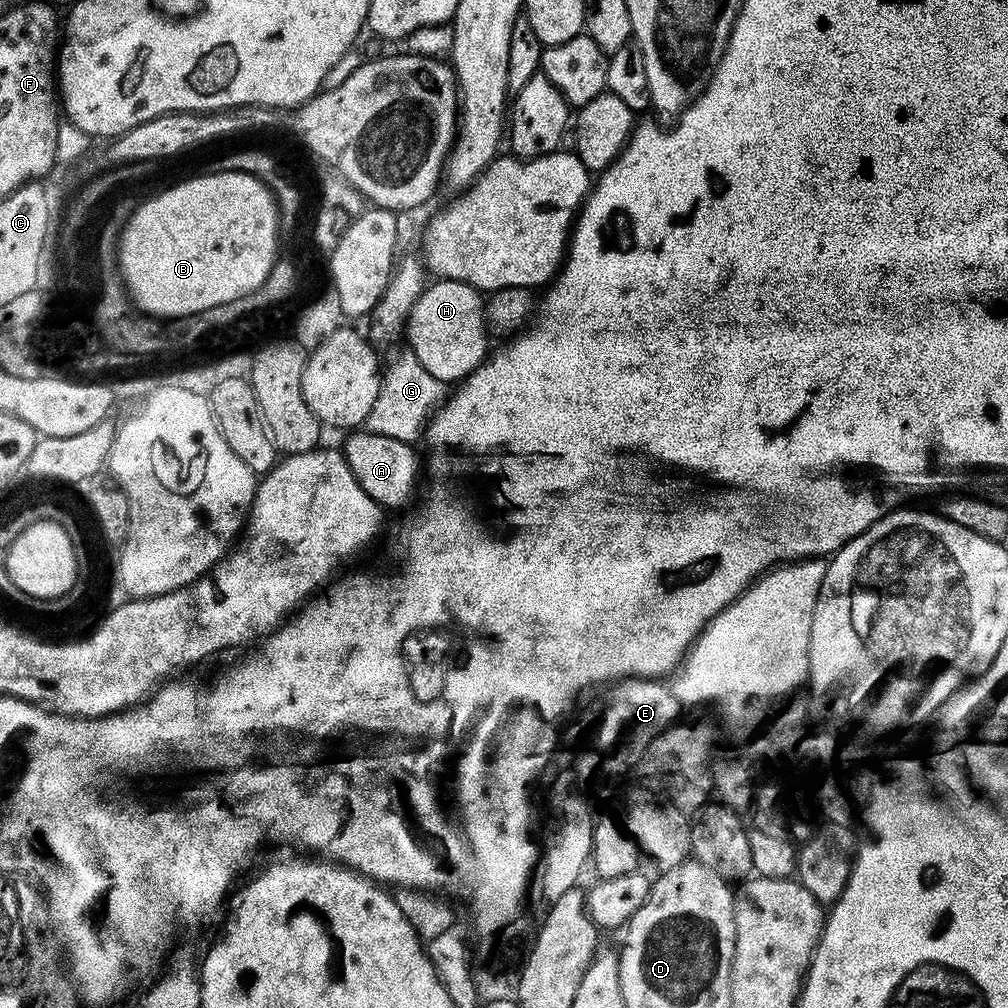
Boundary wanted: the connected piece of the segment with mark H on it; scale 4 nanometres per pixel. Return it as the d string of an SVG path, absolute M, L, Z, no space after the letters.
M437 279L432 283L414 302L410 317L410 349L434 378L456 382L467 376L489 351L490 333L488 323L484 321L486 300L477 289L457 280Z

